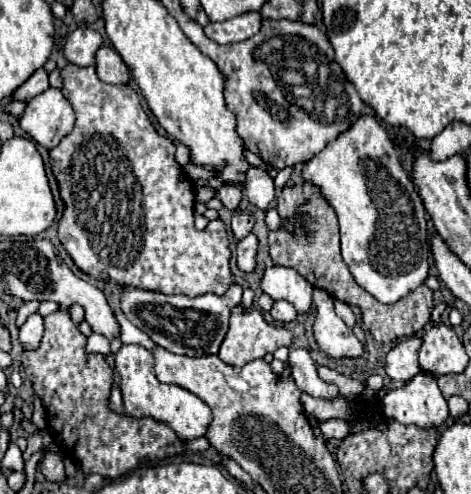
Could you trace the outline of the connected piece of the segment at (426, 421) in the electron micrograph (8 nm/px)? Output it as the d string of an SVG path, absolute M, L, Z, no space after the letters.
M420 372L418 376L414 376L408 384L390 390L382 400L380 400L380 408L382 414L388 420L396 420L404 426L418 426L418 428L440 428L446 418L448 418L448 404L444 400L444 396L440 394L440 388L436 384L436 376L428 376L428 372Z

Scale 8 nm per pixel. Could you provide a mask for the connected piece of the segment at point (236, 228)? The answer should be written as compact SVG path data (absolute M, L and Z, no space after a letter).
M236 212L236 214L232 216L230 228L232 228L236 240L246 238L246 236L250 234L252 226L254 226L254 216L252 216L252 214L248 214L248 212Z

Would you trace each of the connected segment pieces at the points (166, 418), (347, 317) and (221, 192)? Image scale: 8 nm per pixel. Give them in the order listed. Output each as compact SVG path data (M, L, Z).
M138 344L122 346L114 356L114 366L120 374L120 392L124 398L126 414L132 418L154 418L156 422L168 424L180 440L192 440L198 436L204 436L212 412L208 404L204 404L198 396L192 392L176 386L176 384L162 384L154 376L154 354Z
M336 302L336 314L352 328L354 326L354 322L356 322L356 316L354 316L354 312L352 312L352 308L346 304L346 302Z
M224 186L224 188L216 190L214 198L218 198L224 204L224 208L234 210L240 204L240 200L242 200L242 192L238 188L234 188L234 186Z

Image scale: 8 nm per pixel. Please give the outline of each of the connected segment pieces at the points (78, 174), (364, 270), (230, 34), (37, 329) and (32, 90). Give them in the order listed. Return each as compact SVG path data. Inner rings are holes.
M66 64L60 70L62 76L62 94L64 98L72 104L74 112L76 112L76 124L72 128L70 134L66 134L60 144L56 148L50 150L50 164L52 164L52 172L58 180L60 186L60 196L64 200L64 214L62 220L58 224L58 238L64 246L64 250L70 254L70 258L74 260L74 264L88 276L96 278L96 280L110 280L114 284L120 286L134 286L134 288L144 288L144 290L154 290L154 292L162 292L162 294L184 294L184 296L200 296L200 294L224 294L228 290L228 286L232 284L232 274L230 274L230 248L228 248L228 238L226 238L226 226L222 220L214 220L208 224L208 228L204 232L198 232L194 228L194 186L192 180L182 172L180 164L174 160L174 150L176 144L166 138L160 136L156 132L156 128L152 126L148 114L144 112L140 98L136 94L134 88L130 88L128 84L106 84L96 76L94 66L88 68L80 68L76 64Z
M362 114L348 130L310 158L300 176L320 188L336 212L342 258L358 286L382 304L392 304L424 284L430 268L426 210L414 182L402 168L396 144L374 116Z
M248 12L224 22L210 22L204 26L204 34L218 44L242 42L260 30L260 20L262 16L258 12Z
M32 314L26 324L20 328L20 344L24 350L36 350L40 346L40 338L44 332L44 324L42 324L42 316L40 314Z
M40 68L40 70L36 70L20 88L16 88L10 98L12 98L12 100L22 100L22 102L26 102L26 100L32 100L34 96L42 94L42 92L48 90L48 88L50 88L50 86L48 86L48 74Z

